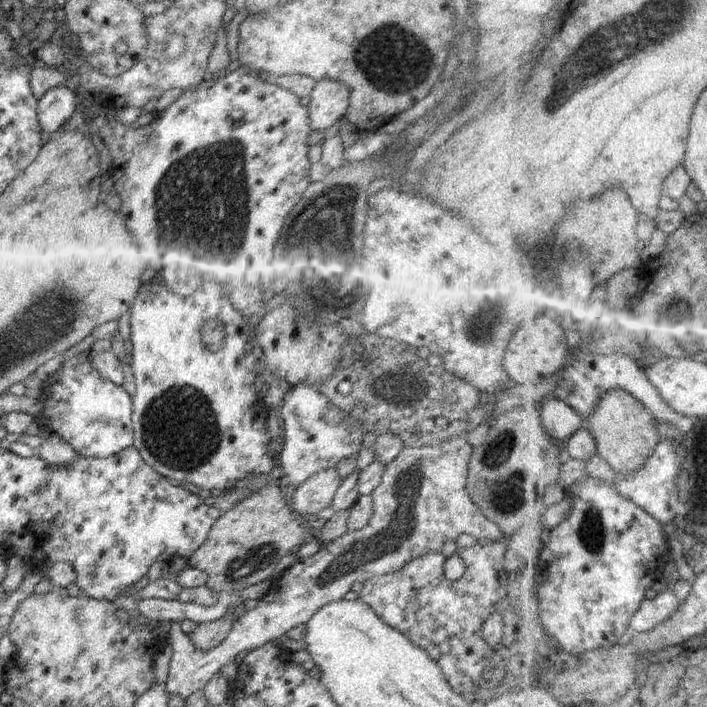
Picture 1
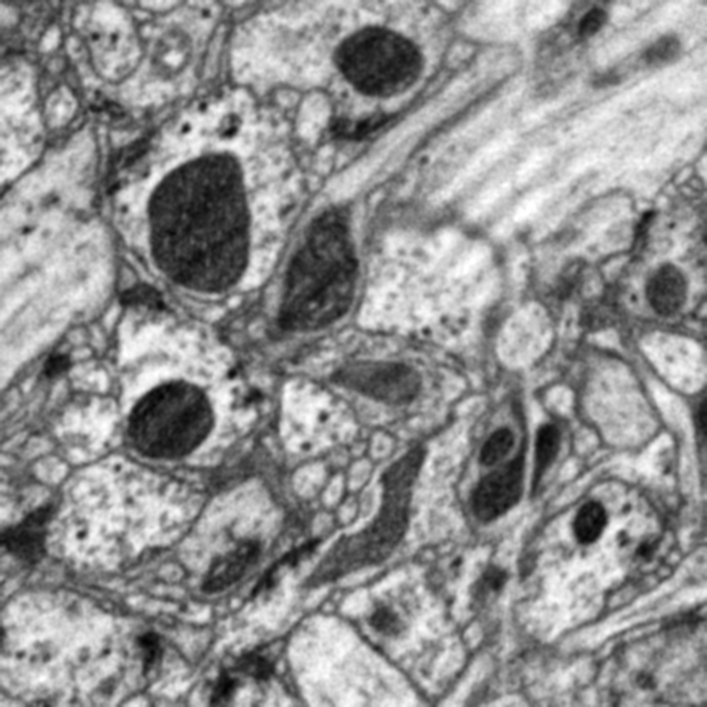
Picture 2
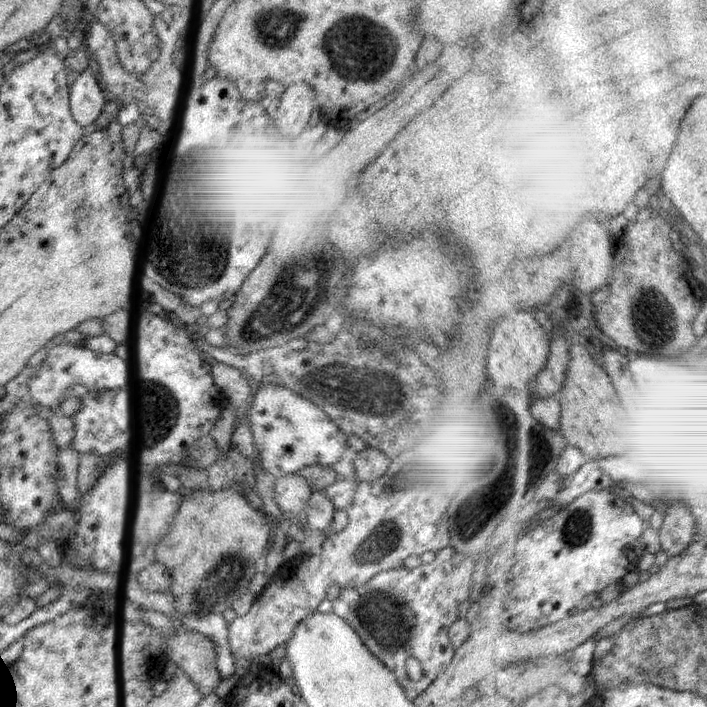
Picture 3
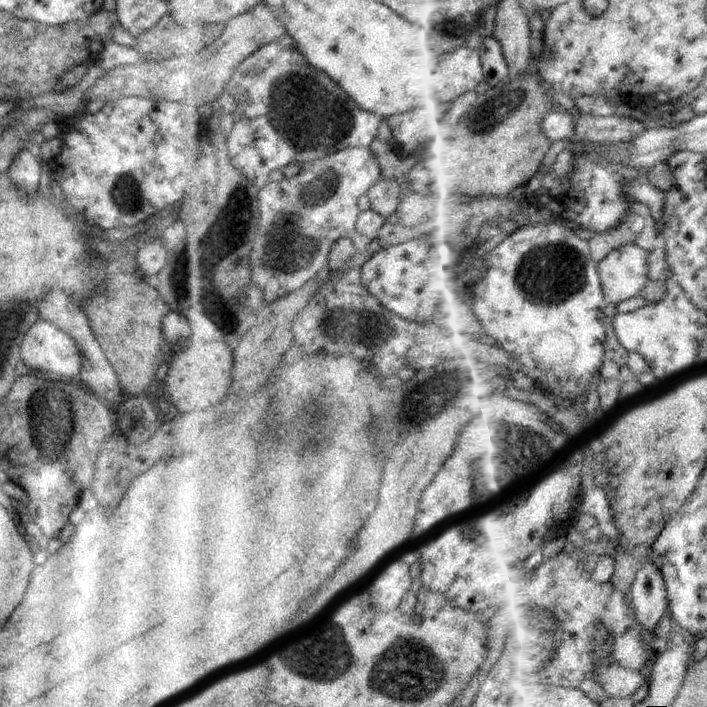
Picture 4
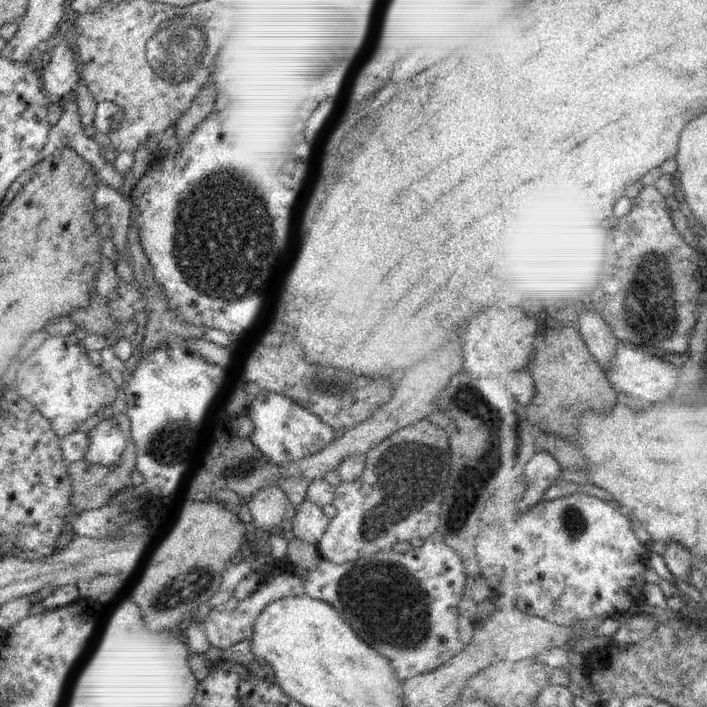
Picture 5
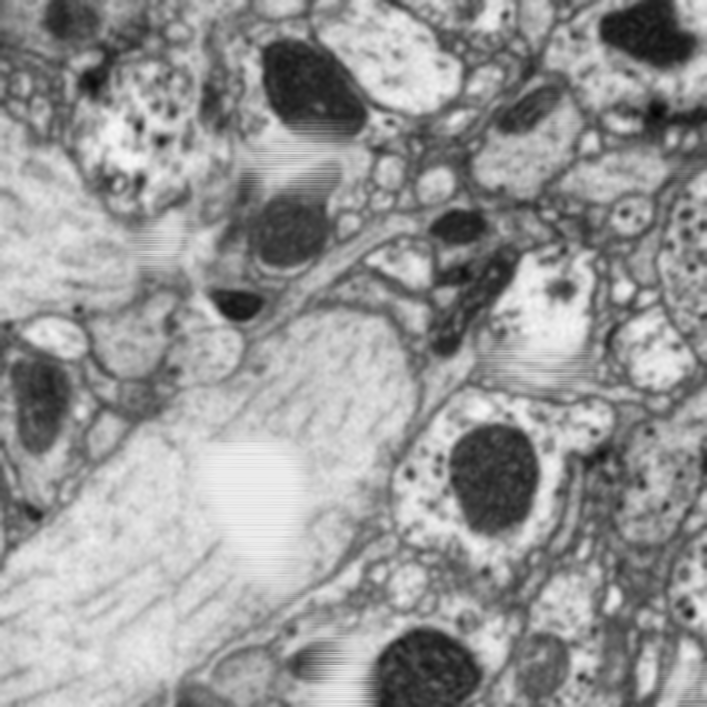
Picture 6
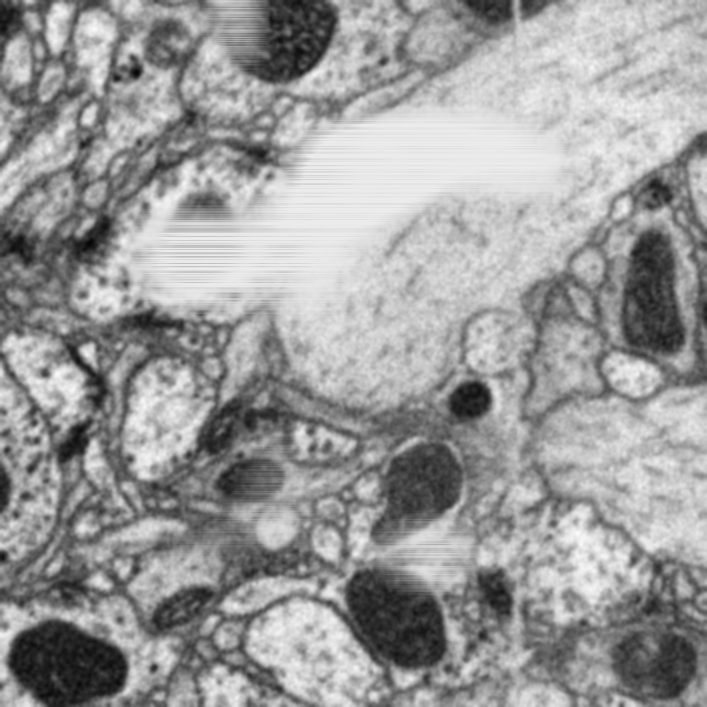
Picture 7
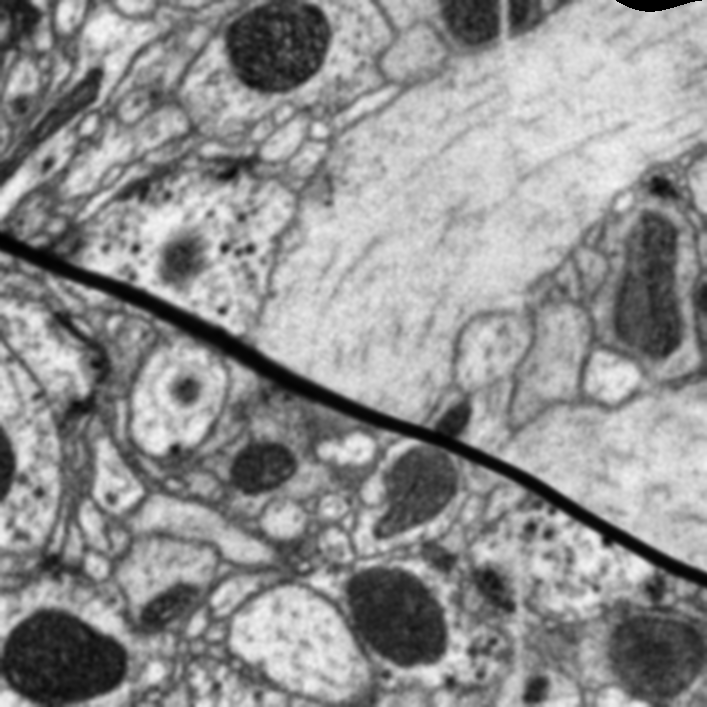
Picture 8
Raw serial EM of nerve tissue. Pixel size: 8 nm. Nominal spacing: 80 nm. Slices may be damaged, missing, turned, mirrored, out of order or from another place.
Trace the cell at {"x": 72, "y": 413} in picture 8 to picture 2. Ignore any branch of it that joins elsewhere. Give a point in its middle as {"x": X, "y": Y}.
{"x": 90, "y": 377}

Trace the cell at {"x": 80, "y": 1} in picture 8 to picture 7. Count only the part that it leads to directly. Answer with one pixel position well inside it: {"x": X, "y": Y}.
{"x": 59, "y": 18}

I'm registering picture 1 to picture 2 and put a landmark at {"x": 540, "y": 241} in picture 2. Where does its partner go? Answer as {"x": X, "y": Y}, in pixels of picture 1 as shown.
{"x": 538, "y": 258}

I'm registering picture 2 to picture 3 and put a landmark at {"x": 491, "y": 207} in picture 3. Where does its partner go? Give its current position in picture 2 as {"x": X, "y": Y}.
{"x": 509, "y": 210}

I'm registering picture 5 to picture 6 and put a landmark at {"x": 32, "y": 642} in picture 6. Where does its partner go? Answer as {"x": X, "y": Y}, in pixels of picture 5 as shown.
{"x": 648, "y": 66}

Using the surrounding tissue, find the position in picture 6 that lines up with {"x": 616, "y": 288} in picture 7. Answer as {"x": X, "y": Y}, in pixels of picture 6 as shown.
{"x": 79, "y": 412}

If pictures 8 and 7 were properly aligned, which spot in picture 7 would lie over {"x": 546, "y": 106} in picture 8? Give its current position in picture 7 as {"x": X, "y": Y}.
{"x": 553, "y": 92}

